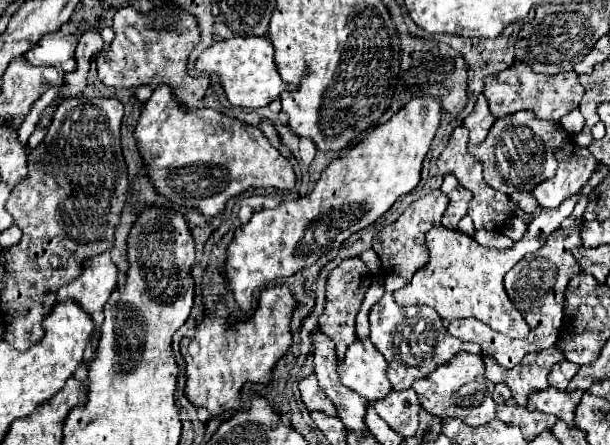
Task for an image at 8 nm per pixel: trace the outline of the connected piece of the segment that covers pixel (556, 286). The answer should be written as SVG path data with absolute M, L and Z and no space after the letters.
M593 181L586 184L581 189L581 197L579 197L573 213L563 221L563 225L555 233L551 233L547 237L547 241L545 241L545 245L541 249L537 249L535 253L525 255L505 275L507 295L511 297L513 305L521 311L521 315L527 319L527 323L531 323L531 333L527 335L527 339L493 341L493 345L485 345L485 341L477 341L481 345L481 349L483 349L481 355L495 359L505 369L513 369L527 353L535 353L535 351L543 351L543 349L553 347L557 343L557 339L559 339L559 329L563 325L563 309L565 309L565 289L569 285L569 279L581 273L579 263L575 261L571 249L581 247L579 229L583 225L583 211L587 207L589 193L593 191Z

